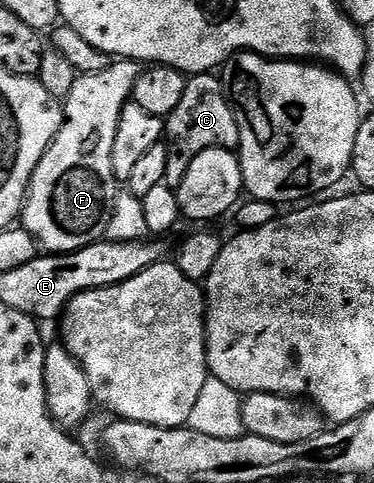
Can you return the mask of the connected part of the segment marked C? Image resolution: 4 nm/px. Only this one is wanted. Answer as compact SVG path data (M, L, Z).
M200 72L192 75L185 86L185 94L181 94L181 102L165 118L165 143L167 146L167 179L165 183L178 189L183 180L185 170L197 154L210 148L239 147L239 127L235 111L227 101L223 90L223 81L218 75Z

